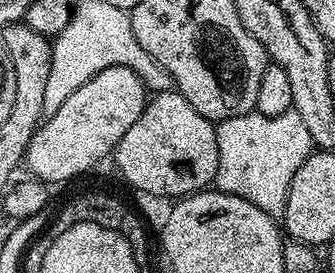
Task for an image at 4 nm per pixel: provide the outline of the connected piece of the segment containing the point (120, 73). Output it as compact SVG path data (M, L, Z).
M110 67L97 73L97 77L85 81L77 93L72 93L57 113L40 122L27 146L25 167L31 170L28 172L34 178L48 185L85 174L90 167L97 166L106 155L108 158L114 152L133 121L141 117L148 98L147 88L133 69Z

